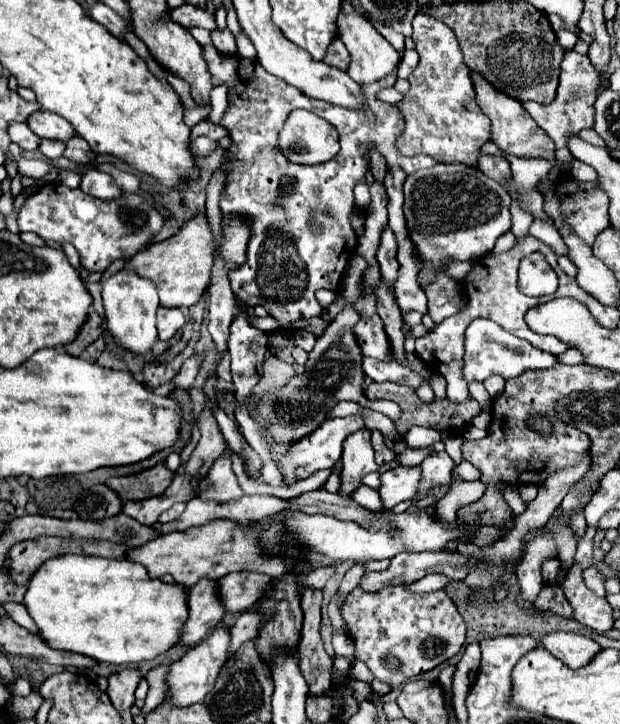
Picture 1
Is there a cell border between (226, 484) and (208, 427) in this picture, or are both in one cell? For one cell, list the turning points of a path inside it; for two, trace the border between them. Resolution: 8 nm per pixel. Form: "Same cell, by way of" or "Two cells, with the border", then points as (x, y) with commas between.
Two cells, with the border (205, 477), (205, 475), (208, 473), (209, 467), (214, 463), (214, 460), (216, 458), (219, 458), (223, 454), (223, 451), (225, 451), (226, 444)

